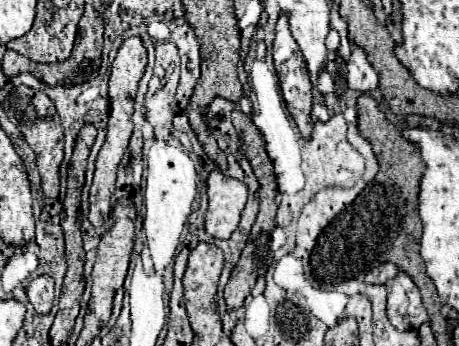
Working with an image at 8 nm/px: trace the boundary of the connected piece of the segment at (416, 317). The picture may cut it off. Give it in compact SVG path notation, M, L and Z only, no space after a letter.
M404 272L392 280L392 292L388 296L388 320L398 330L418 330L428 322L426 308L422 306L420 290L412 278Z

